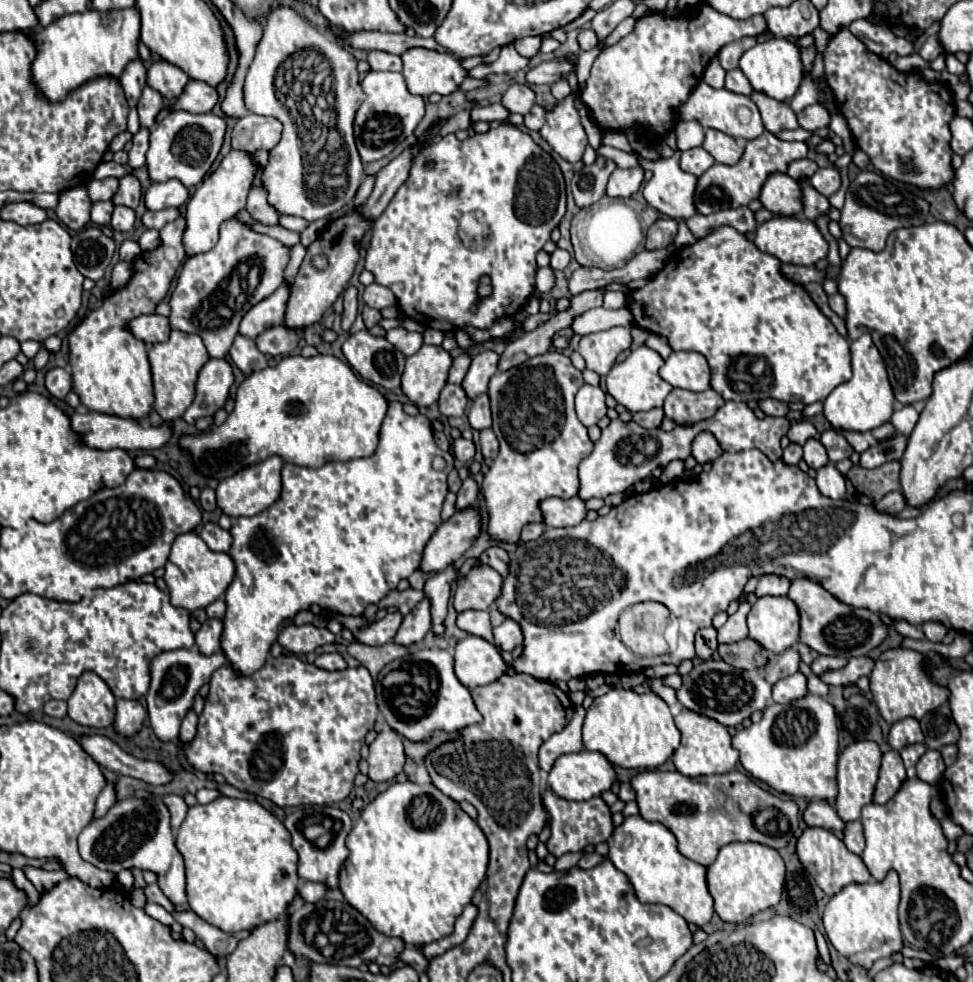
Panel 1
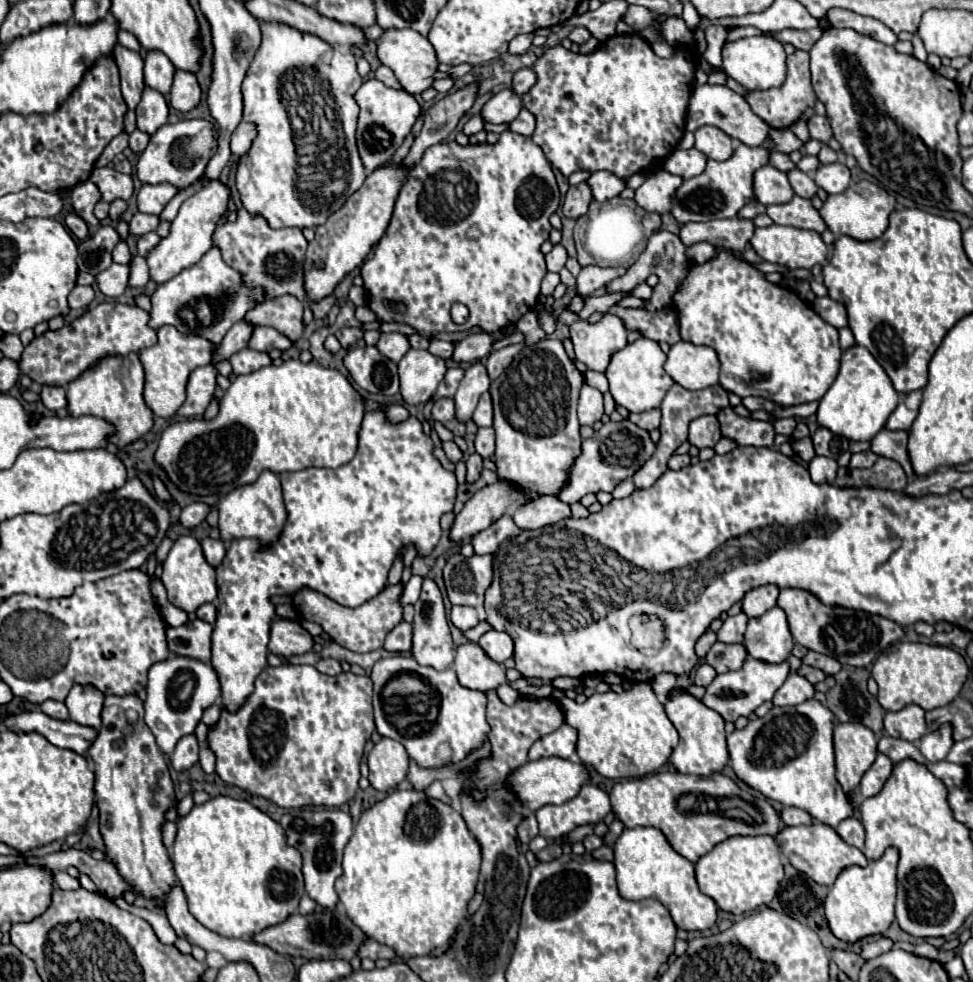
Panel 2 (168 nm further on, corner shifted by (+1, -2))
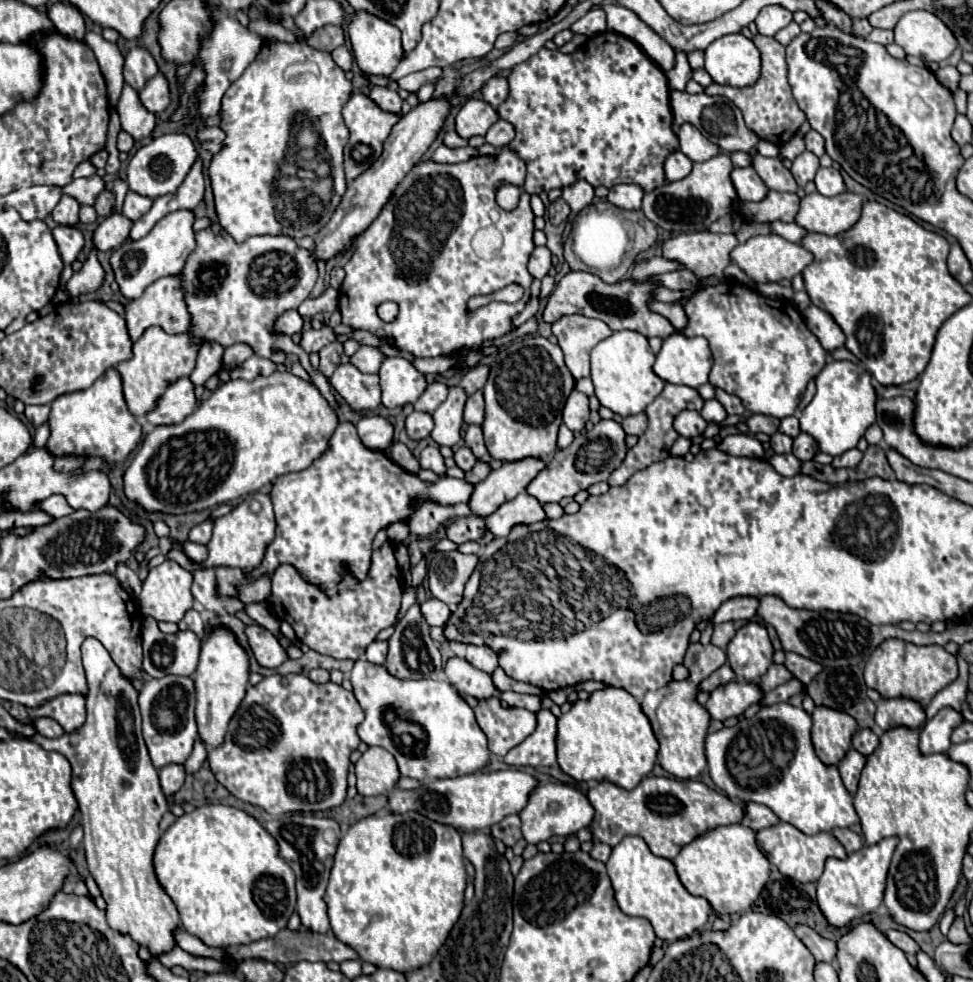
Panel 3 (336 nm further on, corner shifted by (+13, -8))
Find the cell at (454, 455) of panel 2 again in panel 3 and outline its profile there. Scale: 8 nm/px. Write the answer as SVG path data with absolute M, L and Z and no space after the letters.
M424 447L420 453L420 465L422 469L432 469L434 473L446 473L446 465L444 465L444 457L440 455L438 447Z

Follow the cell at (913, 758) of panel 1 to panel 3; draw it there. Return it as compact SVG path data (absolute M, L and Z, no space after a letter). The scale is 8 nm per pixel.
M860 729L856 735L854 735L854 741L852 741L852 747L862 753L864 757L872 755L880 745L880 737L876 733L872 733L870 729Z

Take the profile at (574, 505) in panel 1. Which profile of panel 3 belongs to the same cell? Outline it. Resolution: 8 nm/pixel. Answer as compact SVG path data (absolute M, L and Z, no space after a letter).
M526 491L518 493L512 501L504 503L496 513L486 517L486 527L494 537L506 537L512 527L516 525L532 525L546 519L546 511L542 503L534 497L530 497Z

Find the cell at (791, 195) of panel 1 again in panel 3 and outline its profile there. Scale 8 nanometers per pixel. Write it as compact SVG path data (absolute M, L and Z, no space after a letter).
M736 167L732 171L732 183L742 201L762 201L770 191L760 175L754 171L754 167Z

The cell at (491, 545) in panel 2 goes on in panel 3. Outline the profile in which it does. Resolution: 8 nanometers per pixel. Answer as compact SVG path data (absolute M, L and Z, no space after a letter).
M468 515L468 517L462 517L458 521L452 521L448 527L446 527L446 535L450 541L454 541L456 545L462 545L466 541L480 541L486 533L486 523L482 517L474 517L474 515Z

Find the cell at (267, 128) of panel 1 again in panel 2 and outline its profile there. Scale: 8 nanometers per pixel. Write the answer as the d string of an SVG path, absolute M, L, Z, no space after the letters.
M242 121L242 123L234 129L234 133L232 133L232 153L238 155L238 157L244 155L244 153L250 149L254 137L256 137L254 125Z

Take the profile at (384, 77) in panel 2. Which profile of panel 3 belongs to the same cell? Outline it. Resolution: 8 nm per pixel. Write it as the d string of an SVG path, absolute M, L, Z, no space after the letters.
M374 85L370 89L370 99L384 111L392 111L392 113L400 113L400 95L388 87L380 87L380 85Z

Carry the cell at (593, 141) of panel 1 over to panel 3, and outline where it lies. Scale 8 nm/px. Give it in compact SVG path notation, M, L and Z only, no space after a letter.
M580 179L580 181L564 187L562 189L562 197L570 205L572 215L576 215L580 209L584 209L584 207L588 207L592 203L594 187L586 179Z

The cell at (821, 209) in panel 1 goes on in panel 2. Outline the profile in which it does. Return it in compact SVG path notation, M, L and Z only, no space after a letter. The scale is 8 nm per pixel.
M798 167L788 171L788 181L790 181L790 187L794 189L794 193L804 197L804 199L810 199L818 191L818 185L814 183L814 179L808 173L800 171Z

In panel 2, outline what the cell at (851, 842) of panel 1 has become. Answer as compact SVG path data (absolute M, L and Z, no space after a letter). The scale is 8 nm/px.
M850 817L846 821L842 821L838 827L836 827L836 833L848 843L848 845L854 845L858 849L864 849L864 827L858 819Z

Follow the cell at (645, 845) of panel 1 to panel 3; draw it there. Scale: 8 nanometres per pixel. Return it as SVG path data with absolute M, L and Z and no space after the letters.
M624 837L606 863L614 899L618 907L632 917L646 917L656 935L664 941L690 937L696 929L704 927L710 915L710 903L702 897L692 897L680 883L672 861L652 855L642 837Z

